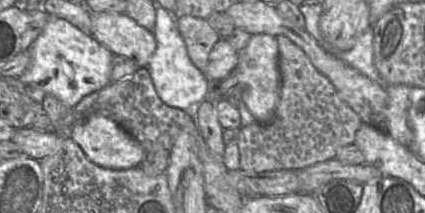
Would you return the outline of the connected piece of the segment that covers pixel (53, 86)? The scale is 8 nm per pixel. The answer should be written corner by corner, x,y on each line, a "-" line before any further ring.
51,17
30,46
30,53
31,62
18,79
34,100
42,102
45,94
52,94
73,109
84,96
112,82
113,53
65,19

